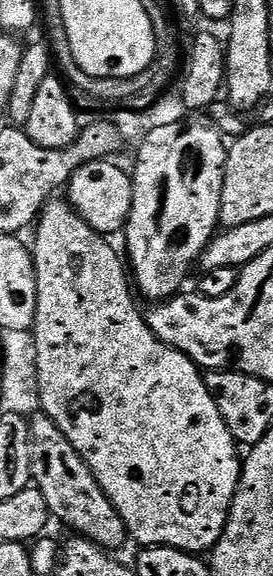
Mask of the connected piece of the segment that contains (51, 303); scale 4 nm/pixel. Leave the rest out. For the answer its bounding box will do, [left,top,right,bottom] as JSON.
[32,198,244,554]

